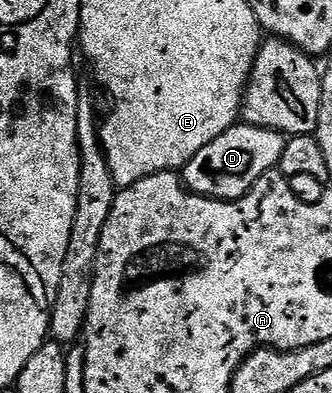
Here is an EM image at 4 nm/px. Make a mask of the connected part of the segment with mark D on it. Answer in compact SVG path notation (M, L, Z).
M236 124L230 126L217 140L213 140L189 164L184 166L181 177L188 190L206 198L216 198L222 202L232 202L245 196L270 170L276 169L281 160L281 152L285 152L287 138L278 130L270 130L264 126Z

